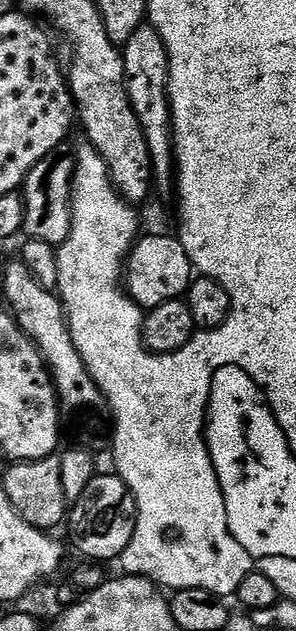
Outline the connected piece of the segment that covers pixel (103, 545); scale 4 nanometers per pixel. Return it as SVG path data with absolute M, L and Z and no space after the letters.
M96 475L85 487L81 499L77 499L69 509L71 541L84 558L95 563L114 562L129 547L135 530L135 500L129 487L117 475L103 477Z

